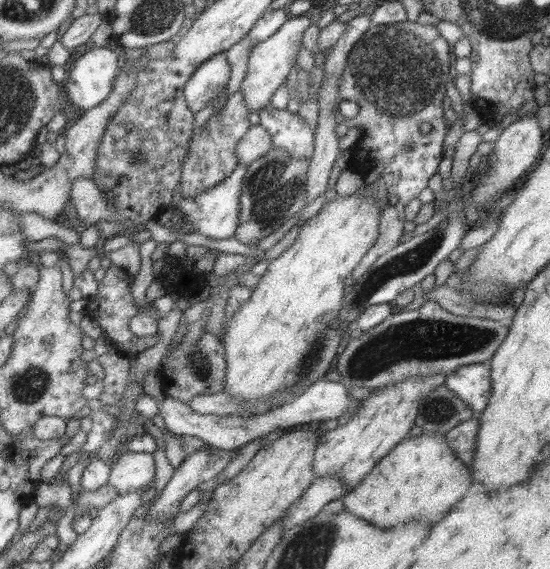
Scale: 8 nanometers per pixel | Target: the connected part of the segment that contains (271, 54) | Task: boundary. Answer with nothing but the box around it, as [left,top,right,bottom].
[240,16,311,112]

